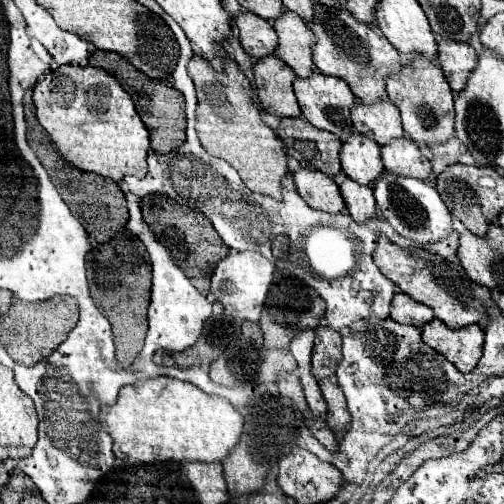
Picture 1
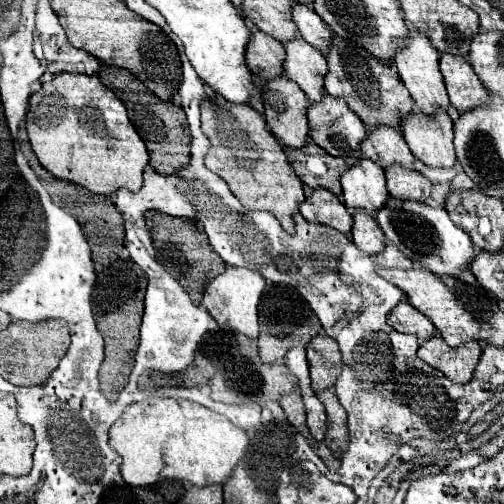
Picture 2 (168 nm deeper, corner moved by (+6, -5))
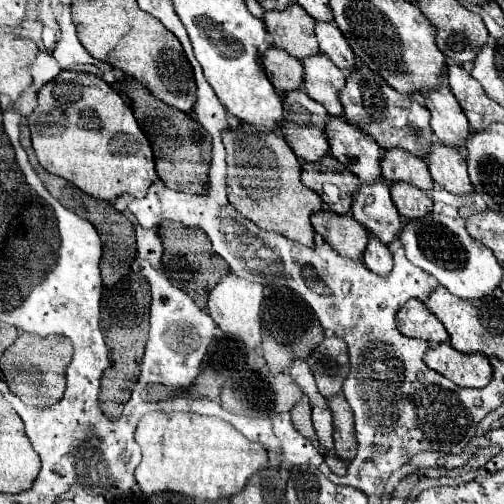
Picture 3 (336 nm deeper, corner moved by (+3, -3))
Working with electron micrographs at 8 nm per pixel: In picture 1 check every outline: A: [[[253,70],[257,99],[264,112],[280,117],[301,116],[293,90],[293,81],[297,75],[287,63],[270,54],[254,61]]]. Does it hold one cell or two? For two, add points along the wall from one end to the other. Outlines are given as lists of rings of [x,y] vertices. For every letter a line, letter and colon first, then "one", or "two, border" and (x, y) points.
A: one

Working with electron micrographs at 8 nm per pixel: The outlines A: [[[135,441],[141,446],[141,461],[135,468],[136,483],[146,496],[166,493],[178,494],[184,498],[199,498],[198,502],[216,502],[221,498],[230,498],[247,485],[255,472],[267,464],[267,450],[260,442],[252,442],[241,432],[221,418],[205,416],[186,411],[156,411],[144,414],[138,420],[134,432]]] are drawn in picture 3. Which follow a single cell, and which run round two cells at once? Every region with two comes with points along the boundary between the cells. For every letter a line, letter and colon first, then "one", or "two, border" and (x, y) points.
A: one

